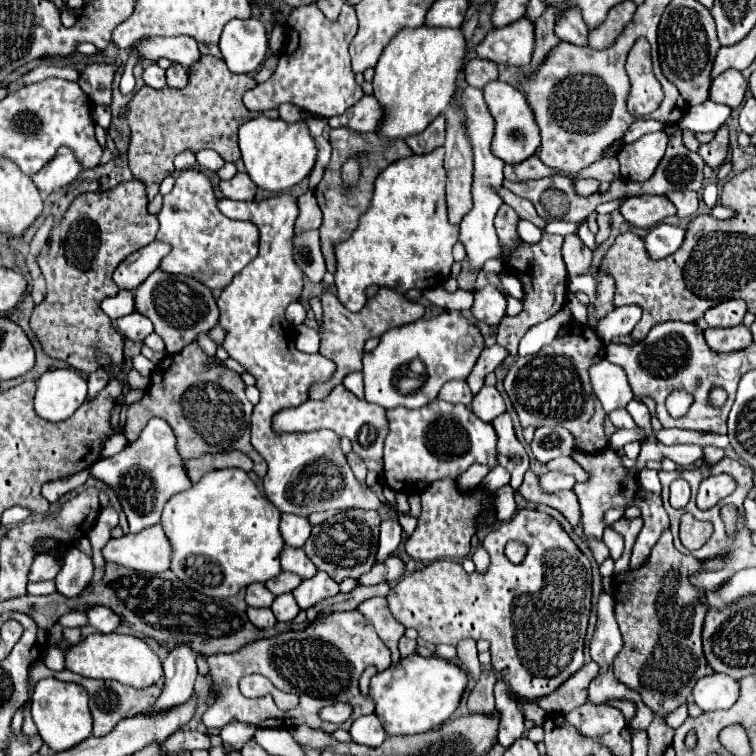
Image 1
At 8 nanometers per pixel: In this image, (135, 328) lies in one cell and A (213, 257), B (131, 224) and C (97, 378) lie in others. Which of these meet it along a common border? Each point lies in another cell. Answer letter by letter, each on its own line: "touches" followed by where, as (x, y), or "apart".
A: apart
B: touches (118, 330)
C: apart

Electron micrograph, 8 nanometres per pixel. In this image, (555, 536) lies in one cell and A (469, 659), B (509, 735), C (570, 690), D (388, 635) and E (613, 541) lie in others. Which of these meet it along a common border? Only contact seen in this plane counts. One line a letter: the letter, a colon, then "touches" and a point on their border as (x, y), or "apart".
A: touches (466, 638)
B: touches (506, 683)
C: touches (561, 685)
D: touches (392, 614)
E: apart

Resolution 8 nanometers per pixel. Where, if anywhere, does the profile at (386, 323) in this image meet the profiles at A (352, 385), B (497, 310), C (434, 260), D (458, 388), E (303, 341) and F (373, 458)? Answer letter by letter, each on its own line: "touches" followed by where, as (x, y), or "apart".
A: touches (349, 373)
B: apart
C: touches (344, 306)
D: apart
E: touches (320, 340)
F: touches (327, 395)

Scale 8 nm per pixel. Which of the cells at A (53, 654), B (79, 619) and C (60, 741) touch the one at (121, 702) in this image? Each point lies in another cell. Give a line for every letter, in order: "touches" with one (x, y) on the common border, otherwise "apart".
A: touches (51, 669)
B: apart
C: touches (77, 684)

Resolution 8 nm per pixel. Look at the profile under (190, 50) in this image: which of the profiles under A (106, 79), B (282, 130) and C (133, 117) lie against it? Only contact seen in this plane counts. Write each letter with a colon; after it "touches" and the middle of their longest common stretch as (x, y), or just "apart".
A: apart
B: apart
C: touches (196, 62)

